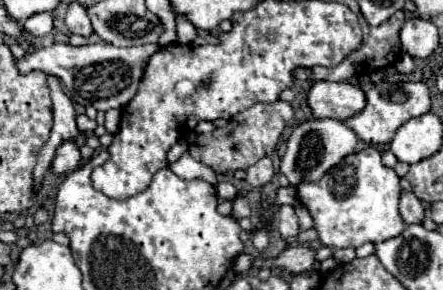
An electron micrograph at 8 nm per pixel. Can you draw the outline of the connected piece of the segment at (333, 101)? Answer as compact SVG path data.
M313 82L307 92L307 104L315 118L335 118L345 120L355 112L363 110L365 94L359 86L351 82Z

